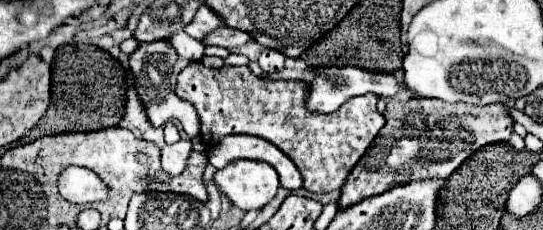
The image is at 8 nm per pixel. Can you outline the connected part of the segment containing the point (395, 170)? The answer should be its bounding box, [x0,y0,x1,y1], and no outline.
[338,98,514,210]

